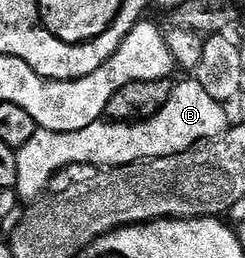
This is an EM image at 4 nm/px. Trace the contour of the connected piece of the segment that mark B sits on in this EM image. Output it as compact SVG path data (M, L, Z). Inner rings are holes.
M189 77L186 83L178 82L171 97L155 117L138 123L114 123L98 121L87 125L87 129L74 131L43 131L38 129L27 145L16 148L18 200L32 201L45 194L49 183L58 171L71 165L92 167L122 167L141 163L145 159L158 159L185 151L197 143L214 139L227 130L226 108L207 93L196 78Z

